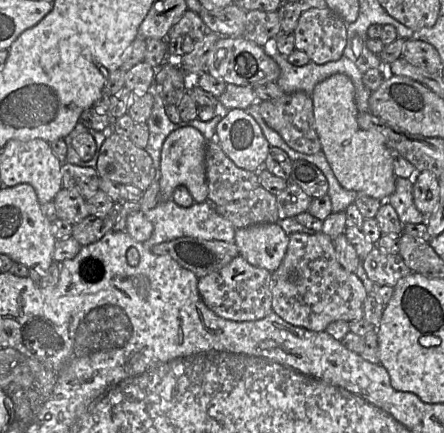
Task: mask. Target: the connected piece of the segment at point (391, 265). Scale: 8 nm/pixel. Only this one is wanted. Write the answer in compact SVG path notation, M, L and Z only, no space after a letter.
M376 246L361 260L361 265L372 282L391 287L412 273L400 255L387 254Z

